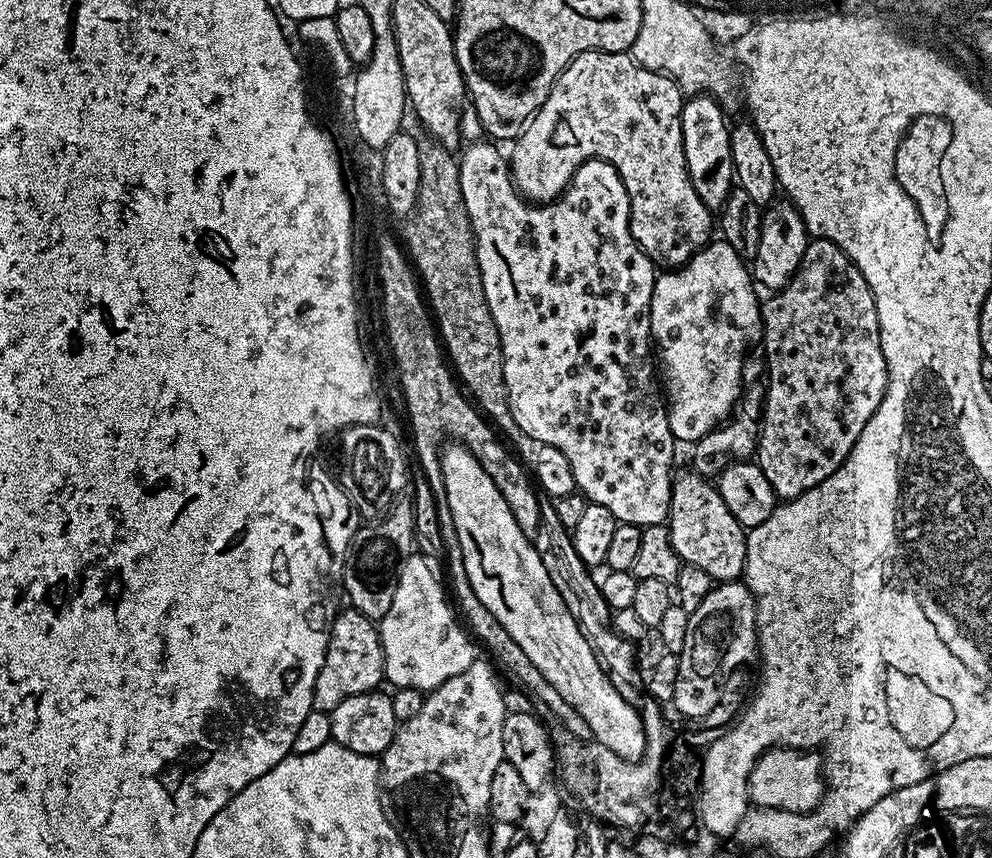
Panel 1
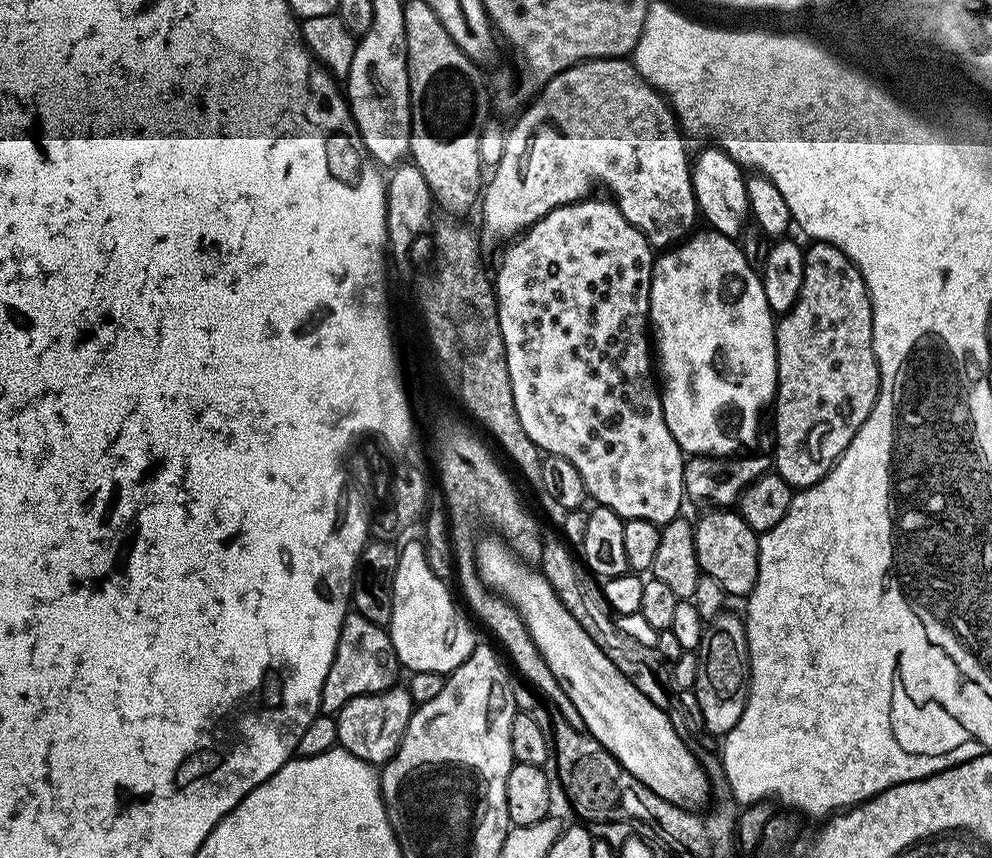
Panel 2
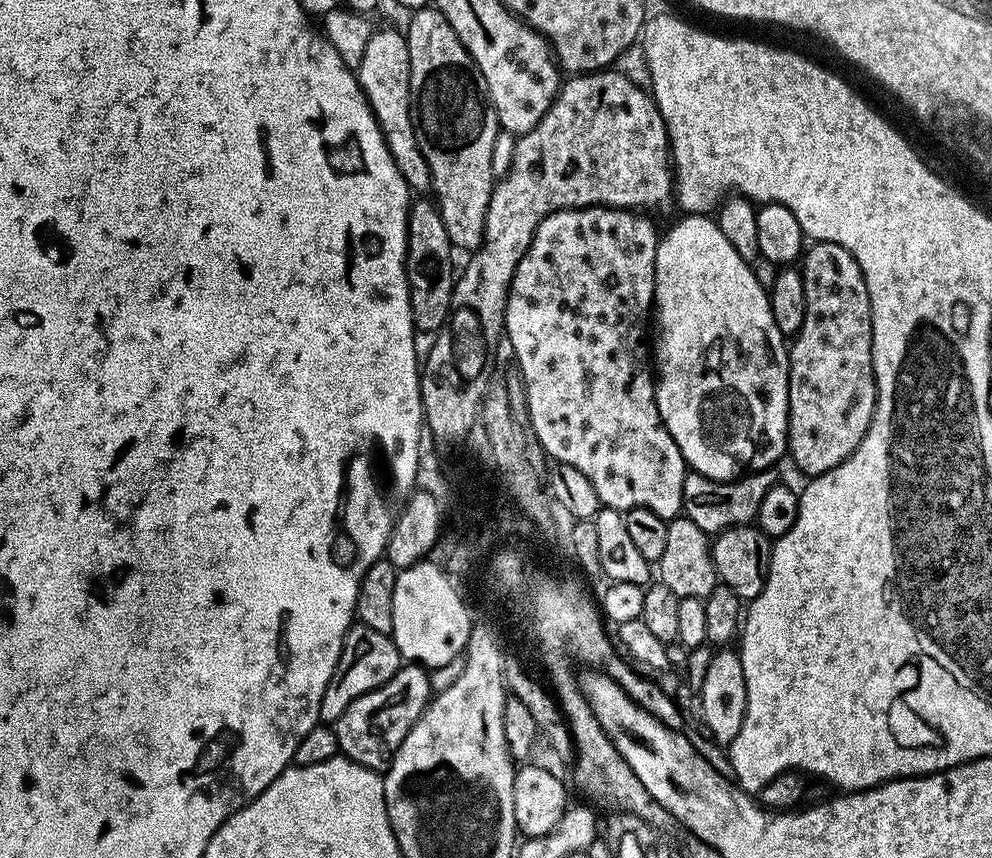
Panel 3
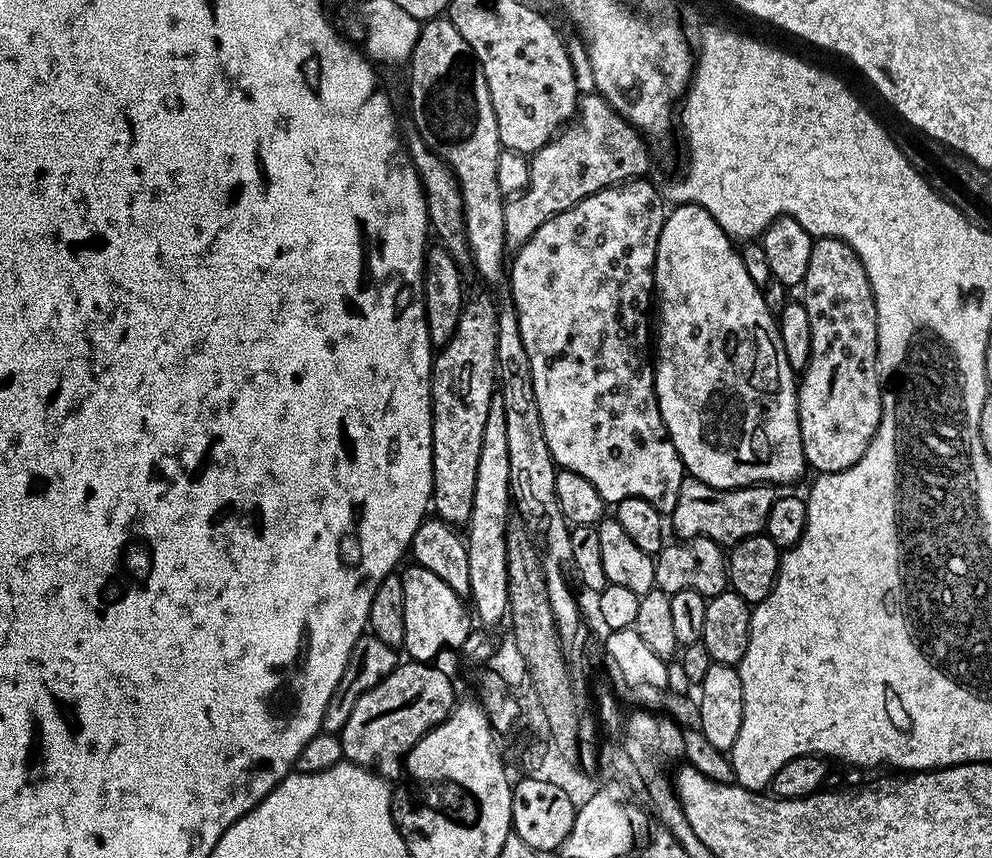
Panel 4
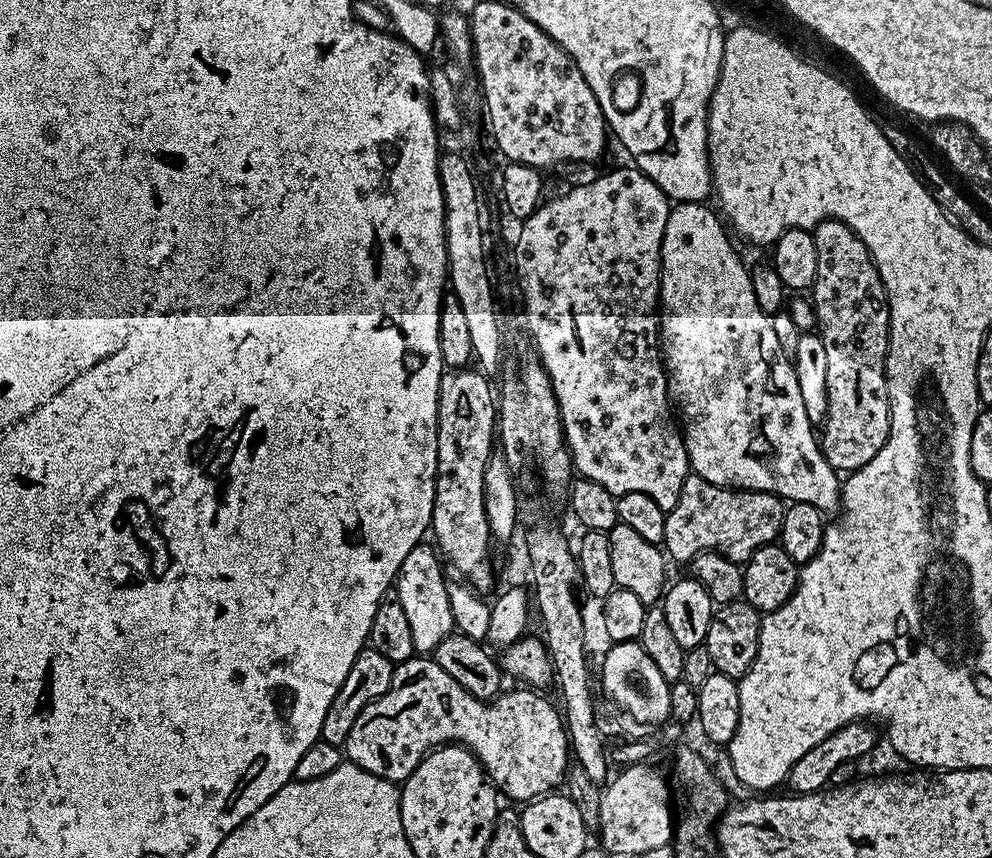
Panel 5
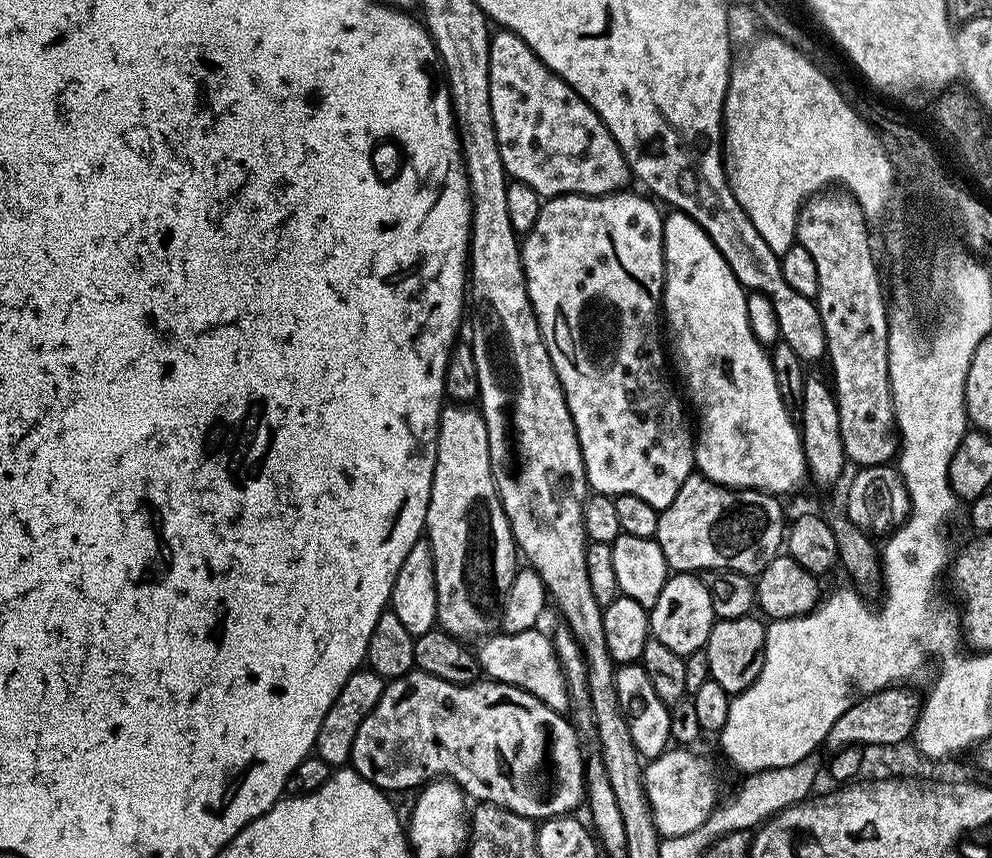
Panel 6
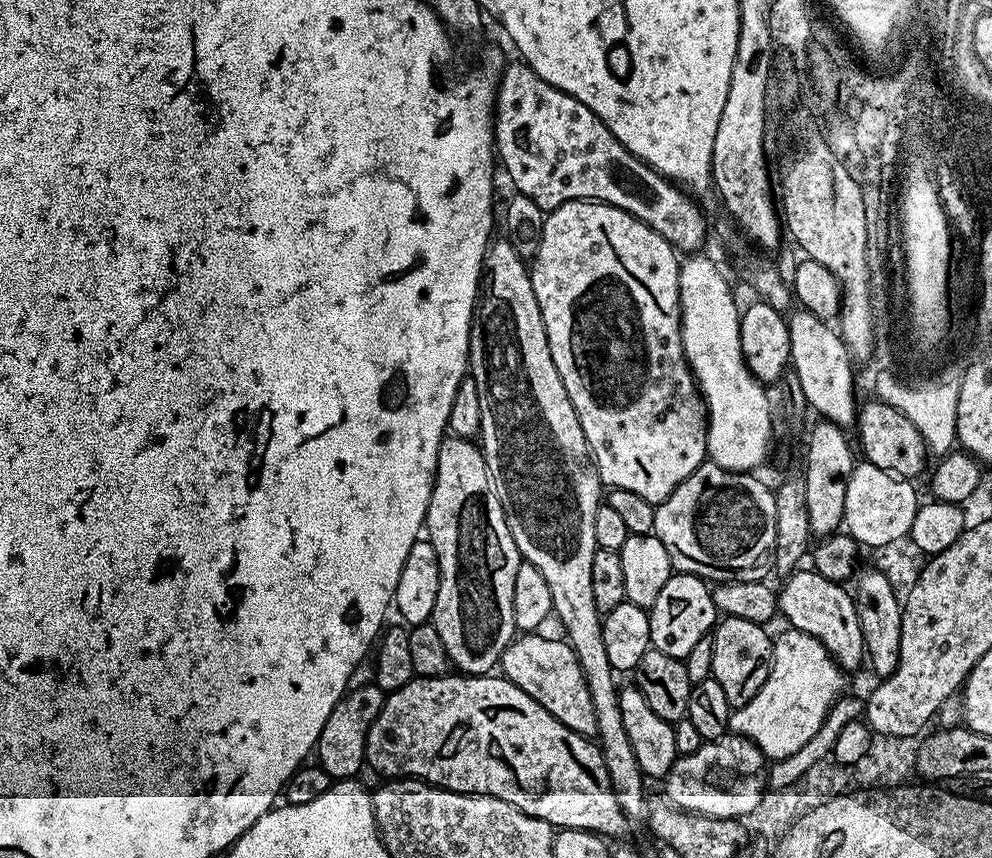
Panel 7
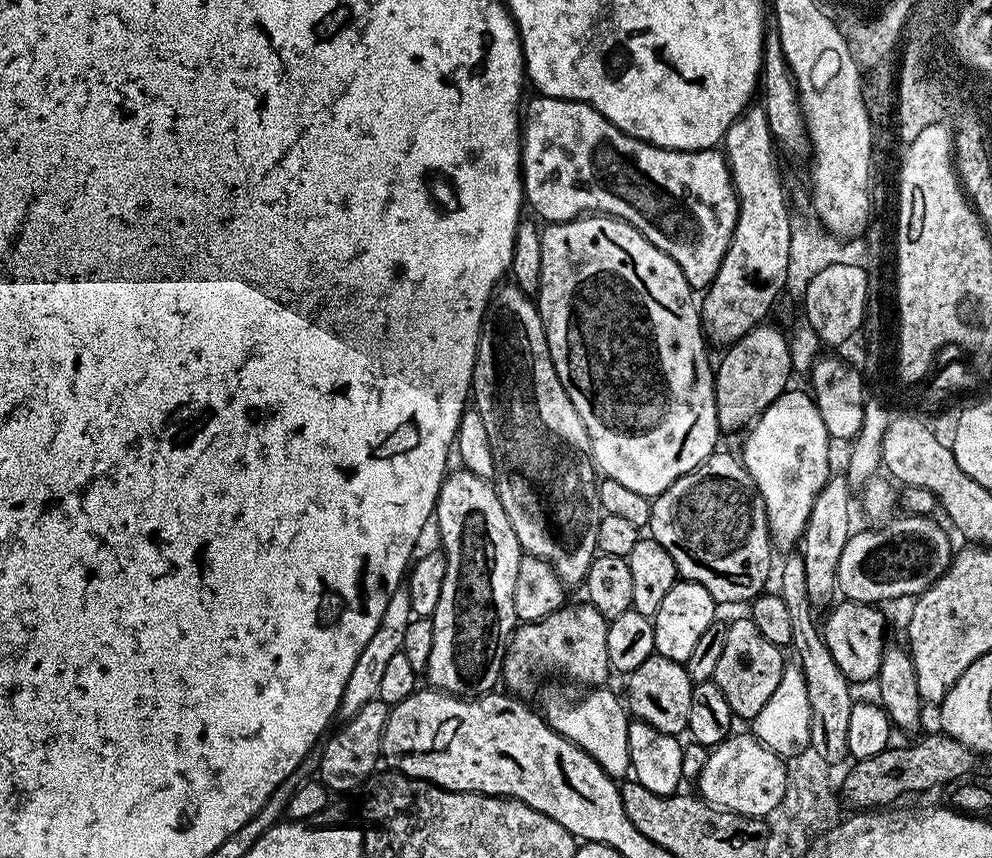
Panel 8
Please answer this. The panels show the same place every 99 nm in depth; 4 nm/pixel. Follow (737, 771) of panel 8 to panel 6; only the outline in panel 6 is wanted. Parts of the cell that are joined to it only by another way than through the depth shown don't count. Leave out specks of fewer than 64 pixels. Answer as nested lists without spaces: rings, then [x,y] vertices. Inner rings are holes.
[[[684,748],[669,749],[644,767],[644,789],[661,837],[680,837],[704,825],[718,803],[716,774],[711,762]]]

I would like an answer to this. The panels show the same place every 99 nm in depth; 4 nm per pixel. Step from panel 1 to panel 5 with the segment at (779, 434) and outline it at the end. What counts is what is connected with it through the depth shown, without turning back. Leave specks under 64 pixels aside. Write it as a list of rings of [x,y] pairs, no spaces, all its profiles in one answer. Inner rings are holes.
[[[824,220],[814,229],[812,237],[814,238],[814,250],[818,250],[818,274],[816,275],[816,281],[812,283],[810,289],[810,303],[812,309],[816,311],[815,331],[822,338],[822,346],[826,346],[826,398],[828,399],[828,413],[824,419],[822,431],[819,433],[818,439],[826,462],[830,462],[830,466],[836,469],[837,473],[851,474],[857,472],[862,466],[866,466],[866,462],[870,462],[870,458],[874,458],[874,454],[878,454],[878,450],[882,450],[882,446],[890,434],[888,375],[884,373],[884,363],[888,357],[888,327],[890,326],[888,295],[884,289],[882,278],[876,269],[876,264],[872,260],[870,250],[860,241],[858,234],[854,234],[854,230],[850,230],[850,226],[846,226],[837,220]]]

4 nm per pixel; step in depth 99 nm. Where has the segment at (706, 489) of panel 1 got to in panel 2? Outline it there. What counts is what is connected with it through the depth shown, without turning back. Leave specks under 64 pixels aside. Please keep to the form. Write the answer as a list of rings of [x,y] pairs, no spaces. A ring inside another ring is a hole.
[[[708,510],[703,513],[704,517],[694,524],[694,550],[698,554],[698,566],[703,575],[714,578],[724,587],[729,597],[747,596],[754,590],[754,582],[758,582],[758,546],[760,545],[759,535],[742,519],[739,511],[736,510]]]

